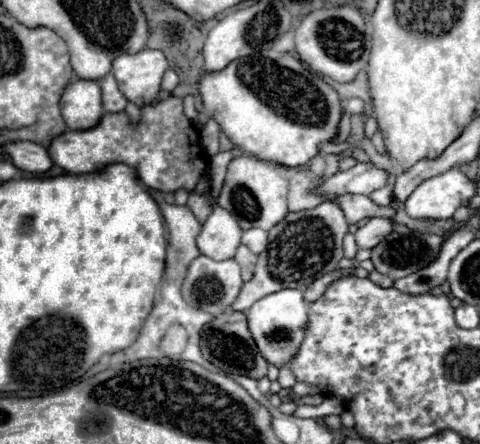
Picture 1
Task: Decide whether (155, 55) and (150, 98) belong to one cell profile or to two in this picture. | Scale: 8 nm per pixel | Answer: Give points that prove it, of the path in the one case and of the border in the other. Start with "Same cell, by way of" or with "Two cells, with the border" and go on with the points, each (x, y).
Same cell, by way of (154, 76)

